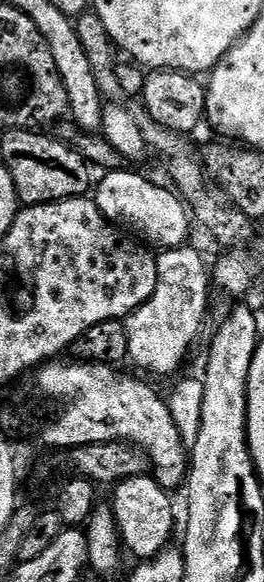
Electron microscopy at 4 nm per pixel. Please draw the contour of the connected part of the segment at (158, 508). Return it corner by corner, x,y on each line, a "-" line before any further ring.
150,474
131,476
114,484
115,496
111,503
115,506
113,518
118,526
121,543
136,555
136,560
152,559
168,546
171,530
175,527
175,515
171,512
171,499
160,487
158,479

